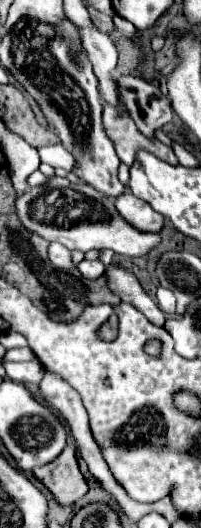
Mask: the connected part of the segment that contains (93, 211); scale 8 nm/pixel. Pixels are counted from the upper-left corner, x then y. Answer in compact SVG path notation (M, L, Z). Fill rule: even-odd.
M52 177L48 183L54 183L54 187L50 185L30 187L16 199L16 215L20 223L28 231L38 233L48 243L56 241L66 245L68 249L80 249L80 251L112 249L114 253L128 257L146 255L152 247L160 243L158 233L140 233L138 229L130 227L114 209L114 201L110 203L110 197L94 191L94 187L72 183L64 177ZM66 211L78 211L78 221L72 219L68 227L64 227Z

